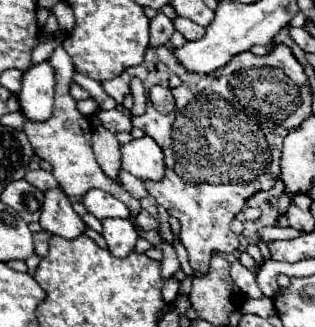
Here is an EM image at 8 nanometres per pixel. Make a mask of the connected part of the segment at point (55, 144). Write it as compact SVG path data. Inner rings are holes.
M59 43L49 59L51 66L55 70L56 84L55 84L55 107L53 107L53 115L49 117L49 121L43 123L35 123L35 121L25 121L23 131L29 137L29 143L33 145L35 155L39 155L41 159L49 161L53 165L53 175L59 181L59 187L63 187L63 191L69 197L83 197L89 189L103 189L107 193L111 193L113 197L117 197L119 201L123 201L133 219L141 213L141 205L135 197L131 197L121 185L117 185L117 181L109 179L103 169L99 167L99 163L95 161L93 149L91 149L91 125L89 119L85 115L81 115L75 107L75 99L69 95L69 85L75 73L73 67L73 59L69 57L69 53L63 49L63 45ZM83 127L89 127L89 133L83 131Z

